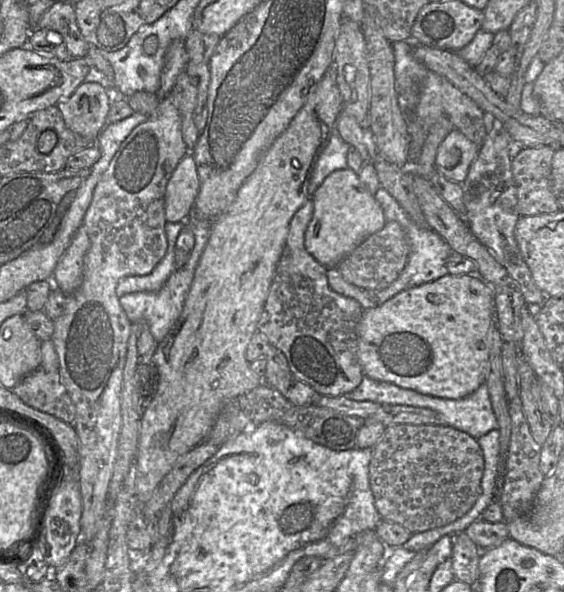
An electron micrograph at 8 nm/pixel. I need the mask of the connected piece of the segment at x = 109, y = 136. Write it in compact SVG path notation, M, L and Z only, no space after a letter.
M133 113L117 122L107 124L97 137L96 145L100 150L100 157L91 166L91 172L84 181L90 181L94 178L94 183L98 183L122 142L136 126L147 119L148 117L142 113Z

